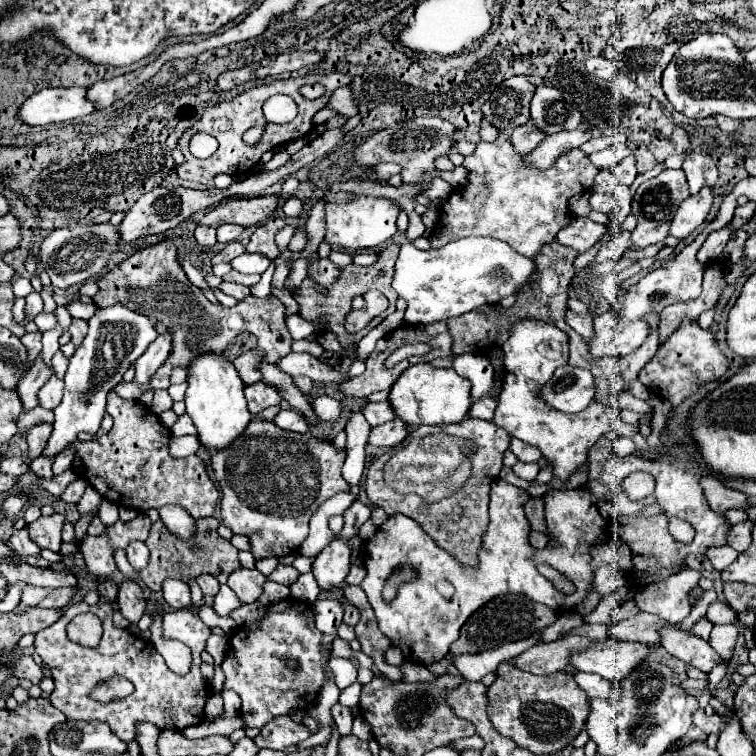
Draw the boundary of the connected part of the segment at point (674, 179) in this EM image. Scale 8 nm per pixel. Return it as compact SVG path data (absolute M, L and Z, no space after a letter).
M663 170L659 176L645 180L633 196L633 216L637 218L637 228L631 232L631 242L637 248L647 248L651 244L665 240L665 236L669 234L673 214L685 198L689 198L689 190L683 170Z

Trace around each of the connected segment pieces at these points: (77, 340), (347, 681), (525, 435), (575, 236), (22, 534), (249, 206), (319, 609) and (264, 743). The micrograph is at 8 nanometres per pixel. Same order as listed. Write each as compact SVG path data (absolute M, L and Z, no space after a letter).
M73 318L73 322L71 322L71 326L69 326L69 332L71 332L71 342L75 344L75 348L83 342L83 338L85 338L85 334L87 334L87 322L85 320L81 320L81 318Z
M333 656L333 658L329 660L329 668L331 668L333 676L335 676L335 684L339 686L339 690L351 686L351 684L357 680L357 670L355 670L355 666L353 666L349 660L345 660L345 658L335 658L335 656Z
M517 320L509 326L509 340L501 346L505 352L505 384L499 394L499 406L493 422L505 428L513 438L537 446L543 456L553 464L553 474L565 480L581 464L587 462L587 450L597 442L603 432L614 430L620 437L633 438L638 425L624 423L619 414L599 402L589 404L579 414L553 412L541 400L541 386L553 376L559 366L569 360L569 336L555 324L541 324L541 320Z
M575 218L569 226L561 228L561 232L557 234L557 242L563 246L575 248L577 252L585 252L595 242L599 242L605 230L607 230L605 224L591 222L589 218Z
M25 528L19 530L19 532L13 532L13 536L7 540L7 546L15 552L9 558L15 564L21 564L23 556L39 556L39 552L41 552L41 548L29 540L29 534L27 534Z
M277 194L257 198L231 198L213 208L209 214L201 216L199 224L215 228L225 222L243 224L245 228L263 224L277 210L277 202L279 202Z
M317 600L313 604L315 610L315 622L321 632L327 634L337 634L337 626L343 620L343 608L337 600Z
M275 716L261 728L261 734L253 740L257 748L271 748L271 750L285 750L291 744L297 744L309 738L311 732L307 726L293 722L289 716Z

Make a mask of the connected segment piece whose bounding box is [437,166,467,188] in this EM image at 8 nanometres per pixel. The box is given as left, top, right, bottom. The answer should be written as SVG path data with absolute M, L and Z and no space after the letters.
M459 166L451 172L437 172L437 176L441 176L443 180L447 180L453 188L461 188L467 180L467 172L465 172L465 166Z

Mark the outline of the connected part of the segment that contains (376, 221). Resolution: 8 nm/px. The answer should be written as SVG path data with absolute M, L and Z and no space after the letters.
M355 196L353 202L349 204L335 204L335 202L327 202L325 204L325 212L327 212L327 234L325 240L341 250L363 250L363 248L377 248L381 244L385 244L395 232L395 220L399 214L399 206L395 206L393 202L385 200L385 198L373 198L373 196Z

